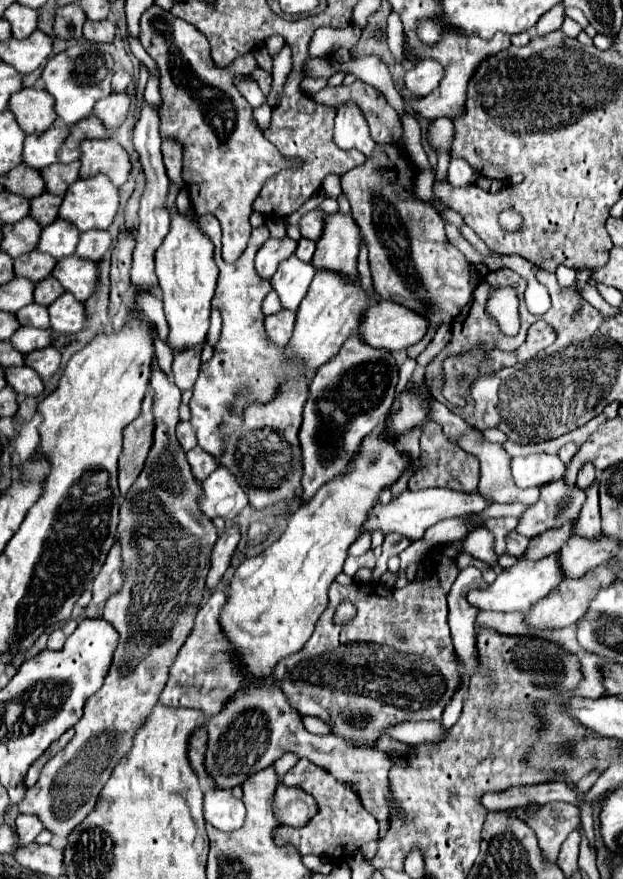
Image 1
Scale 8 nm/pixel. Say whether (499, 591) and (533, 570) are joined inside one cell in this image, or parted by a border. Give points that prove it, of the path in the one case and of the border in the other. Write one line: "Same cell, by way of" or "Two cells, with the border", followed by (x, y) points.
Same cell, by way of (516, 577)

